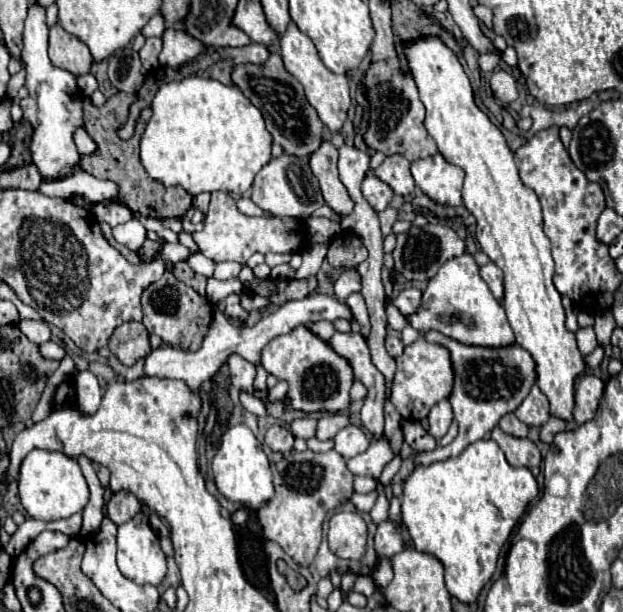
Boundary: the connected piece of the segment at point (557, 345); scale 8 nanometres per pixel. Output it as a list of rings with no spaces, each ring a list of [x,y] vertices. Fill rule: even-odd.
[[[419,36],[417,40],[403,42],[403,54],[407,58],[413,80],[419,88],[419,100],[425,106],[425,130],[437,142],[441,156],[465,170],[463,184],[463,204],[477,220],[477,242],[481,250],[503,270],[505,274],[505,298],[503,306],[507,320],[515,332],[515,342],[523,346],[537,364],[537,386],[549,398],[551,414],[567,422],[573,420],[573,380],[585,372],[585,362],[577,350],[575,334],[565,328],[565,310],[561,304],[561,294],[553,286],[553,258],[549,238],[543,232],[543,218],[537,194],[527,188],[513,162],[513,152],[509,150],[501,130],[489,120],[489,116],[477,108],[473,100],[471,82],[451,48],[447,48],[437,36]]]

